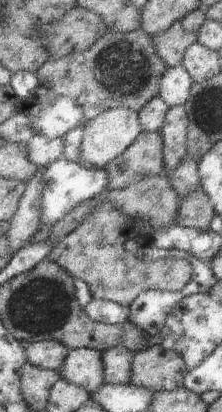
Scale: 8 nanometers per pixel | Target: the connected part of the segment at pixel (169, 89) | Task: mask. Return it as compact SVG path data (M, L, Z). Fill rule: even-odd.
M182 65L168 67L159 83L159 97L169 108L184 106L190 99L193 84Z

